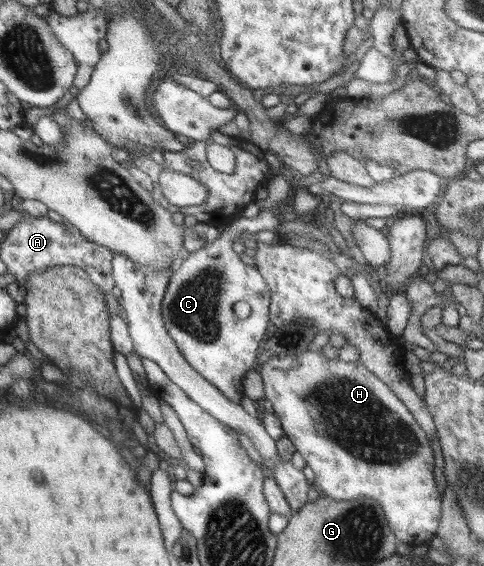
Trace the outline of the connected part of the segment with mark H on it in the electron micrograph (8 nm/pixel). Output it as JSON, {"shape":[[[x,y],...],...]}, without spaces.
{"shape":[[[307,350],[303,354],[275,356],[271,360],[263,361],[257,371],[261,375],[263,382],[264,399],[271,402],[273,412],[278,416],[286,438],[295,445],[296,452],[302,454],[306,463],[312,468],[315,476],[314,486],[320,495],[329,496],[333,500],[357,500],[361,497],[375,500],[384,510],[388,523],[399,542],[405,542],[410,546],[429,543],[437,536],[442,513],[442,496],[437,490],[435,474],[433,473],[433,470],[435,470],[435,456],[433,455],[433,449],[431,449],[431,440],[425,434],[421,425],[417,424],[413,412],[388,388],[387,384],[384,384],[365,367],[351,362],[343,362],[339,358],[328,360],[321,351],[310,352]]]}

